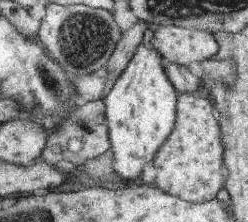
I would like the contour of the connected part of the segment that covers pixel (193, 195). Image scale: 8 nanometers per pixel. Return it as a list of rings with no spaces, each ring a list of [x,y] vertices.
[[[181,93],[175,104],[175,122],[167,139],[161,144],[153,158],[155,174],[154,184],[170,196],[183,198],[186,202],[207,202],[216,196],[225,182],[225,166],[223,165],[223,144],[221,132],[216,120],[214,108],[209,102],[193,93]]]

